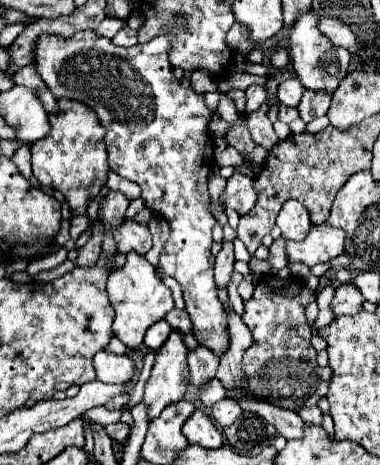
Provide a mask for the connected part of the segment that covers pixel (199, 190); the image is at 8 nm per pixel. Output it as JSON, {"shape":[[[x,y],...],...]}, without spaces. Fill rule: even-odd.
{"shape":[[[93,30],[77,32],[71,38],[43,34],[35,42],[35,66],[55,98],[79,100],[95,108],[107,132],[105,144],[111,170],[137,182],[147,208],[169,222],[171,234],[161,250],[157,272],[181,284],[185,310],[193,322],[191,334],[221,358],[229,348],[229,334],[213,280],[211,228],[215,218],[209,212],[207,192],[209,164],[213,164],[213,140],[207,126],[215,110],[209,110],[201,94],[181,86],[173,76],[167,48],[167,34],[131,48],[113,46],[111,40]]]}

